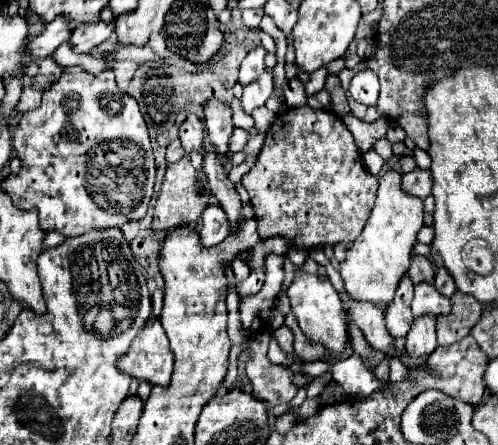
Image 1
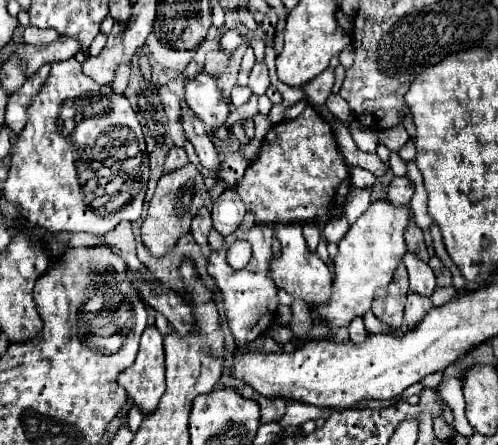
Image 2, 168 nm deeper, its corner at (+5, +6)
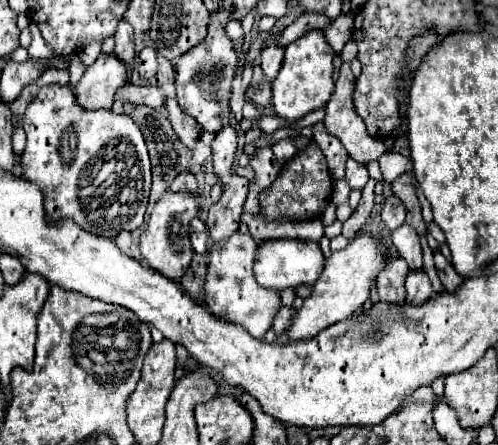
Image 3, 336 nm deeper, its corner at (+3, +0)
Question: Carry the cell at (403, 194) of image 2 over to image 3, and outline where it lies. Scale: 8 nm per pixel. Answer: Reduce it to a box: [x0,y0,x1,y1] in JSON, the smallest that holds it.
[382,196,406,230]

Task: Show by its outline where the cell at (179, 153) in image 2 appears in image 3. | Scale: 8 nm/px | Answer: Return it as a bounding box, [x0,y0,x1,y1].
[170,172,198,194]

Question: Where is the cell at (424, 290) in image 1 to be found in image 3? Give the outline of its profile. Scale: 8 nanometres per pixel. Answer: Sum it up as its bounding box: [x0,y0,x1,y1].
[392,224,422,268]

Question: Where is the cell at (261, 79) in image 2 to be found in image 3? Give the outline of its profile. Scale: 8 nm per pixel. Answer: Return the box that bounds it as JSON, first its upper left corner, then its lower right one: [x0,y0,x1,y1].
[260,44,284,80]

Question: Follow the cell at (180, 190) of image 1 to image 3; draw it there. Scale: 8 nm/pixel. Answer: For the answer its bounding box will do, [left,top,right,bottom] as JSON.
[140,192,198,282]

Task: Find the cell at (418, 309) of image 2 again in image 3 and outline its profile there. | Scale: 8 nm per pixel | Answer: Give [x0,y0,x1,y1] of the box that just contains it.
[406,268,432,304]

